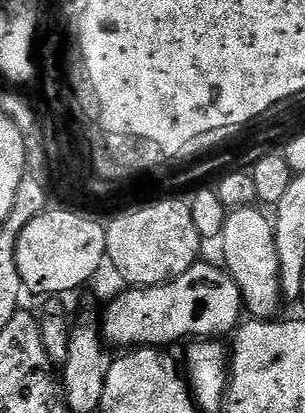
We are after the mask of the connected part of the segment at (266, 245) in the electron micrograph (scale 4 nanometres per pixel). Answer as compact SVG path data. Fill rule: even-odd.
M251 205L231 210L227 214L220 240L223 259L221 262L236 281L245 310L249 314L251 311L254 319L270 321L277 316L274 314L277 313L278 306L283 306L284 303L280 289L280 261L276 253L276 237L271 216L265 210L262 212L255 209L257 208Z

